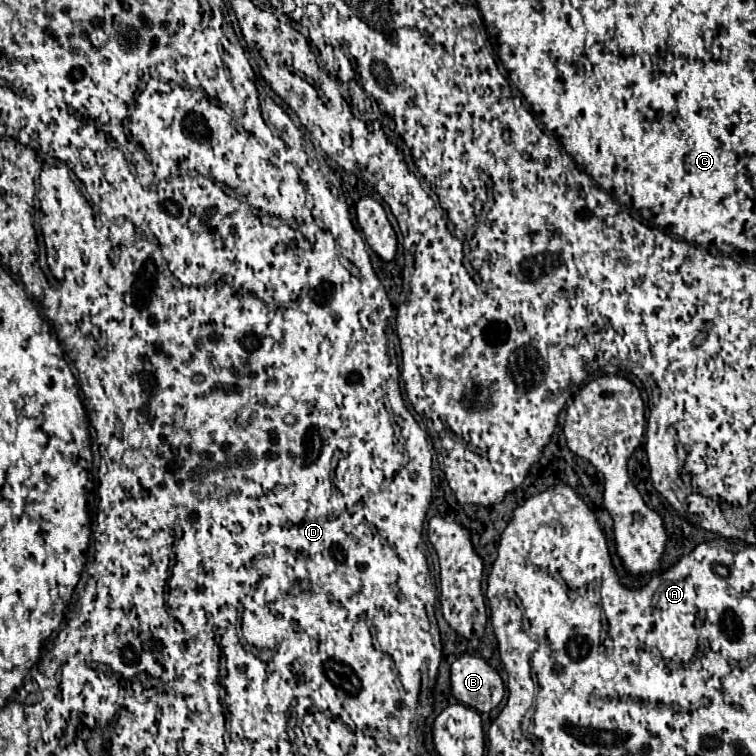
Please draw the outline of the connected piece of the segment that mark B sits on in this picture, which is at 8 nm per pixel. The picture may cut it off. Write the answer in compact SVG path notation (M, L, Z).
M463 655L451 665L451 689L457 701L489 713L503 699L503 679L483 659Z

